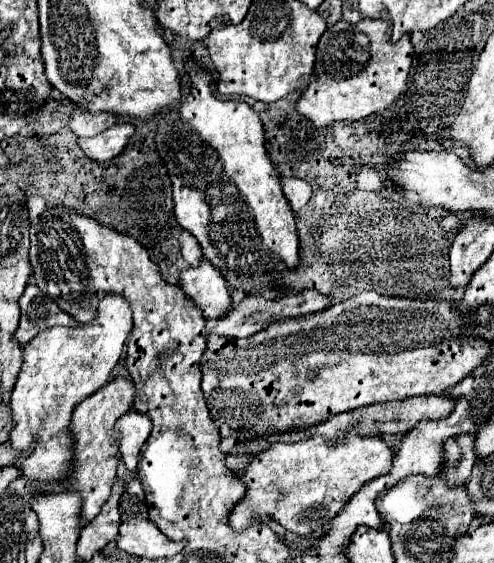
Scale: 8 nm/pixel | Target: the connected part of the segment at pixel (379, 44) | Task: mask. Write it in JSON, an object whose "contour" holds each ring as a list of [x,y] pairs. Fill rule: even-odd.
{"contour":[[[389,16],[377,20],[363,18],[357,24],[339,20],[325,30],[317,44],[317,80],[307,86],[297,102],[297,110],[307,116],[315,128],[327,128],[335,122],[355,122],[385,110],[405,88],[411,62],[411,36],[401,36],[399,42],[391,42]]]}

